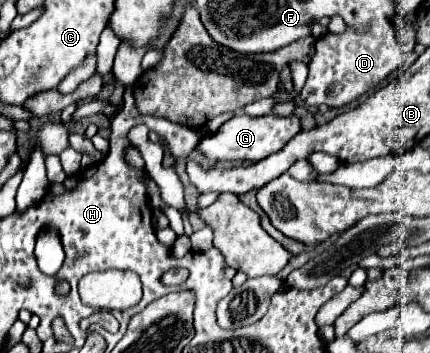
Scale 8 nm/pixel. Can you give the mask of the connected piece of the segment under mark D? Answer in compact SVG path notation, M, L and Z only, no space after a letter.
M377 21L373 23L371 31L367 35L357 35L353 29L347 29L345 33L341 35L333 35L333 33L325 33L323 37L319 37L315 41L315 55L309 63L309 77L307 77L307 83L305 87L301 89L301 99L307 103L307 105L327 105L327 107L343 107L343 105L349 105L351 101L355 101L357 97L361 97L363 93L367 93L369 89L375 89L395 67L393 67L393 61L397 57L397 51L399 51L399 41L397 41L397 35L395 35L395 29L389 21Z

